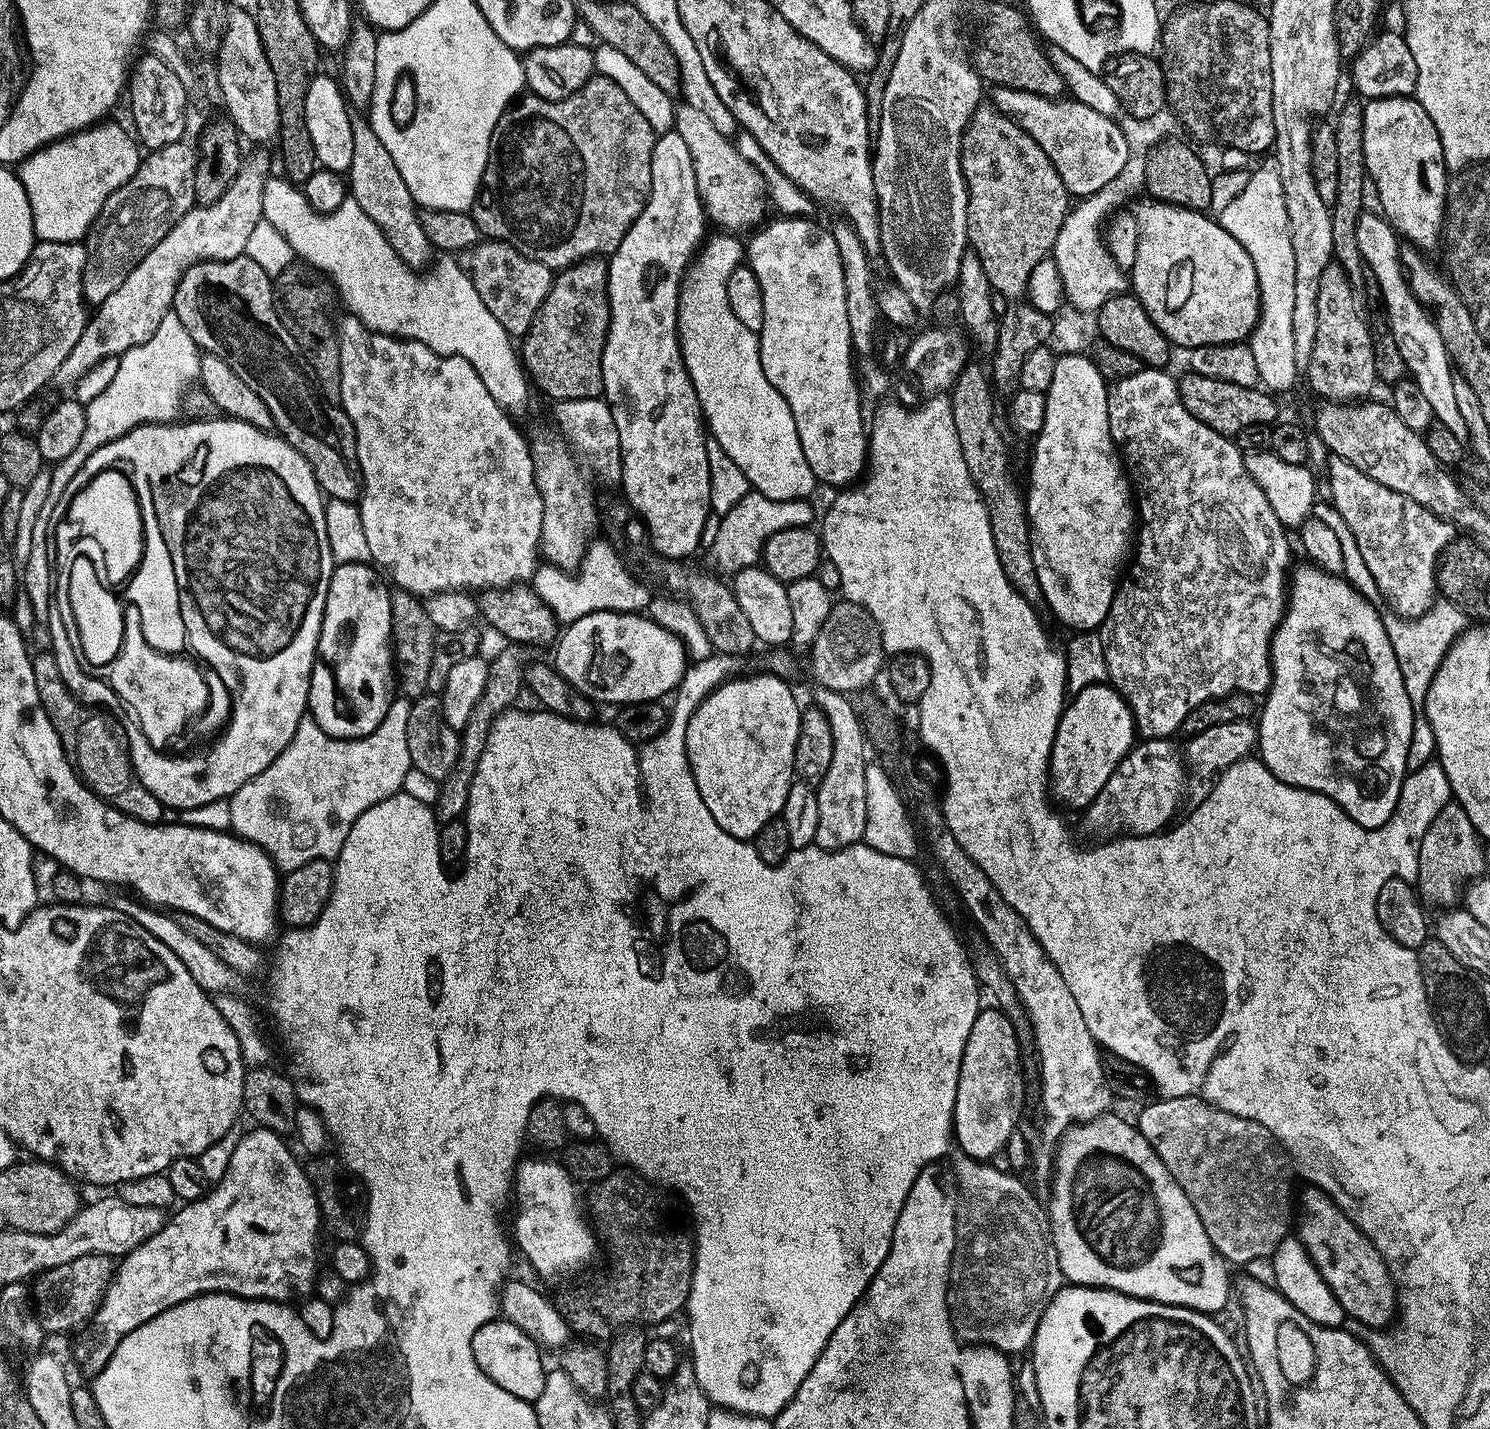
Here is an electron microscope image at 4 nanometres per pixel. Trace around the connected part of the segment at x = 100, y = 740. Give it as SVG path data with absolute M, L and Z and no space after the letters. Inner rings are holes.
M37 651L33 655L32 665L34 682L38 682L38 698L42 698L42 710L46 710L50 722L54 722L54 730L58 730L64 753L72 761L80 779L92 789L95 796L114 810L143 824L165 823L164 804L158 802L158 798L146 790L146 786L142 786L113 721L103 711L86 707L78 698L74 698L74 694L70 694L70 686L62 682L58 658L52 651Z

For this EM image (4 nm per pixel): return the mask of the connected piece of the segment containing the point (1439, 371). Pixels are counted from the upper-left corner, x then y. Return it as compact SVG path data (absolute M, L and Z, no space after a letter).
M1371 210L1365 211L1358 222L1357 234L1358 250L1362 250L1365 264L1369 264L1374 270L1381 286L1379 299L1384 300L1388 307L1388 324L1392 327L1389 328L1390 334L1394 342L1398 342L1398 351L1404 359L1407 375L1415 380L1416 385L1422 389L1423 396L1430 401L1437 421L1446 425L1450 434L1467 437L1466 418L1462 418L1462 410L1458 407L1458 398L1454 391L1454 382L1458 376L1435 319L1411 290L1408 274L1400 261L1401 237L1383 215L1376 213L1375 216Z

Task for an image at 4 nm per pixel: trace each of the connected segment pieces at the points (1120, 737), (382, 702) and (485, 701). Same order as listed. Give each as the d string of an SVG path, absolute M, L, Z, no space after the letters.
M1107 683L1075 693L1064 709L1052 751L1050 792L1068 808L1086 810L1104 792L1106 782L1138 743L1132 707Z
M341 564L337 567L336 573L332 575L330 582L330 594L326 598L326 610L324 611L324 621L320 631L320 645L316 651L316 664L312 668L312 685L308 695L308 706L311 719L322 726L322 730L328 736L333 736L335 740L361 740L374 730L382 726L382 722L388 713L388 705L394 699L394 645L392 643L392 592L389 585L384 585L385 577L372 564Z
M509 643L495 659L492 658L488 676L486 690L482 698L476 704L466 728L461 732L461 750L459 759L453 772L441 785L440 796L434 806L437 823L440 825L449 824L452 821L461 820L467 815L469 804L469 790L473 786L473 778L478 772L478 763L482 760L482 754L488 749L490 734L496 721L504 715L505 712L513 709L521 694L524 692L524 672L531 663L533 652L527 645Z

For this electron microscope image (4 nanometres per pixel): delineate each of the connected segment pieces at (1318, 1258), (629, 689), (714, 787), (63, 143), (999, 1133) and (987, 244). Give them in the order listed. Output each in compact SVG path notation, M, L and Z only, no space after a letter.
M1309 1187L1307 1191L1298 1204L1298 1238L1303 1242L1304 1249L1310 1254L1314 1266L1318 1266L1322 1278L1326 1278L1334 1298L1338 1298L1349 1321L1357 1320L1358 1323L1365 1324L1365 1329L1368 1330L1387 1329L1398 1316L1398 1289L1382 1254L1374 1246L1374 1242L1370 1242L1368 1235L1325 1192L1314 1187Z
M590 614L563 629L554 651L554 667L562 679L597 706L663 701L663 696L671 697L679 689L690 672L690 659L683 641L644 614Z
M763 674L764 676L748 676L745 680L742 678L733 679L731 682L720 684L700 705L694 714L694 718L690 718L690 726L686 730L686 750L688 751L688 761L692 767L694 774L694 782L698 782L698 794L702 794L702 802L706 802L710 814L714 814L714 822L718 822L718 826L722 826L722 830L726 830L726 834L730 834L739 840L749 842L755 841L755 836L760 836L768 828L768 823L772 819L780 818L783 814L786 800L790 795L790 790L796 776L796 738L798 729L802 719L801 713L796 712L796 708L788 700L780 700L784 696L784 691L788 688L788 680L771 674Z
M101 122L95 128L67 136L56 144L50 144L41 152L35 152L19 165L18 175L34 214L34 230L37 241L45 244L79 244L87 237L96 219L102 214L107 199L126 186L138 172L142 161L142 148L131 131L119 128L113 122Z
M999 1010L981 1011L974 1022L974 1030L968 1039L964 1065L960 1071L960 1085L956 1099L956 1115L954 1117L954 1138L960 1144L960 1150L972 1160L985 1162L995 1161L996 1155L1007 1149L1012 1136L1017 1135L1020 1115L1024 1112L1024 1072L1020 1069L1022 1049L1016 1031L1008 1017Z
M984 102L974 114L972 121L964 132L964 152L961 155L962 166L965 172L965 182L969 190L969 238L968 243L971 251L975 252L976 257L982 262L982 267L986 271L986 278L989 279L993 291L1000 297L1004 296L1008 300L1025 299L1029 286L1029 280L1032 272L1042 262L1049 259L1056 251L1056 243L1058 242L1058 234L1062 234L1064 223L1070 211L1070 193L1066 182L1062 182L1062 174L1058 174L1058 170L1054 166L1054 162L1050 162L1050 158L1046 158L1046 150L1042 150L1042 146L1038 146L1038 142L1034 142L1034 138L1030 138L1030 134L1026 134L1026 130L1022 130L1020 124L1014 123L1009 116L1002 114L997 110L995 103Z

